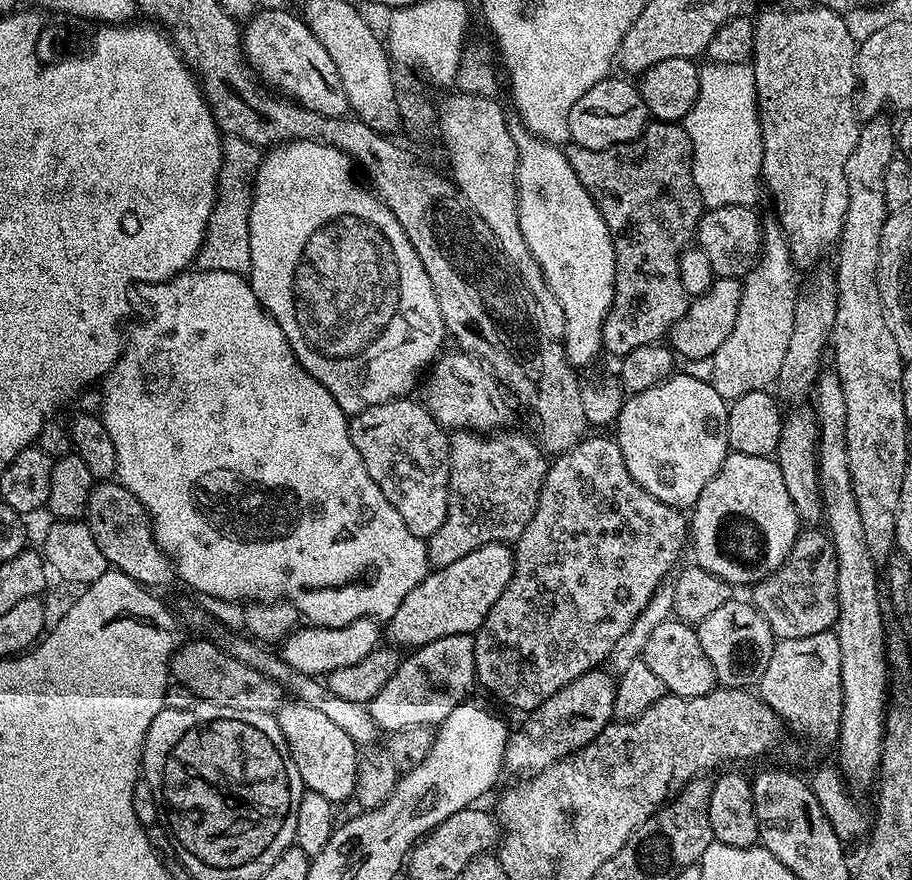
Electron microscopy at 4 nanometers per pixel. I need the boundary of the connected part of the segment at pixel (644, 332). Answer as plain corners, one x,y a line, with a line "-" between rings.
652,122
644,129
643,134
637,140
631,140
625,144
615,144
602,150
590,150
577,144
569,143
566,148
566,155
570,166
574,166
574,174
586,186
586,190
594,198
602,218
607,222
608,228
613,234
614,250
616,251
616,293
612,299
612,308
606,314
606,322
602,326
602,342
604,343
603,351
608,352
613,358
619,358
630,354
630,350
638,350
638,346
647,344
661,343
671,333
672,327
686,314
690,298
682,286
680,277
680,253
689,247
690,241
696,235
696,228
700,225
700,217
706,211
706,205
703,198
698,194
698,186
694,186
694,174
692,173
692,143
686,134
683,123
680,122

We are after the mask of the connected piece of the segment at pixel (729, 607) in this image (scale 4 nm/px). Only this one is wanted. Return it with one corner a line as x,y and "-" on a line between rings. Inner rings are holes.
739,598
728,600
726,606
714,610
707,618
702,618
700,624
695,625
702,650
710,658
710,664
714,666
717,681
725,688
751,689
759,685
762,674
766,674
766,666
770,666
770,654
778,639
770,630
770,622
766,622
766,618
758,611
756,605
747,599
744,600

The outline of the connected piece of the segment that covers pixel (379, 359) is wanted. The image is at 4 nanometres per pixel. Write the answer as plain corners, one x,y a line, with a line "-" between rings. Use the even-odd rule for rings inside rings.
289,140
287,144
275,145
263,153
260,169
256,172
256,182
252,185
250,206
250,283
254,294
260,305
276,319
278,326
282,326
282,334
286,334
298,362
311,376
318,378
318,382
322,382
330,394
334,394
334,402
338,402
338,406
342,406
342,410
349,414
407,397
416,379
418,384
425,369
441,355
446,341
442,310
438,310
438,298
434,294
434,286
430,286
430,274
426,274
422,258
418,258
398,218
394,218
392,211
377,198
375,192
356,181
352,167
352,157
335,144
324,144
320,140

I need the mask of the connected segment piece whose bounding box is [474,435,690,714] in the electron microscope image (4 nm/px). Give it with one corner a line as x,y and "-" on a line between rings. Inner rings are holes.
611,435
591,436
579,440
570,452
559,453
549,463
548,473
538,498
538,506
534,510
534,518
530,518
526,530
522,530
522,534
514,541
516,565
512,571
510,582
506,586
502,598
498,598
498,602
494,602
494,606
490,606
490,614
486,614
482,626
474,633
476,641
474,660
479,687
482,686
486,691
493,692
502,703
517,708
520,714
534,711
538,706
542,706
542,702
546,702
546,698
558,694
558,690
562,690
570,682
574,682
574,678
599,669
603,665
600,663
603,660
605,663
609,659
616,643
634,626
634,622
646,610
652,596
667,581
664,579
668,575
670,575
669,577
673,575
672,567
679,562
684,548
686,552
686,545
690,540
689,517
681,509
670,506
666,502
658,502
658,498
654,498
654,494
646,494
646,490
642,490
642,486
638,486
638,482
634,482
634,478
630,478
630,470
626,470
622,450
616,445
615,439

